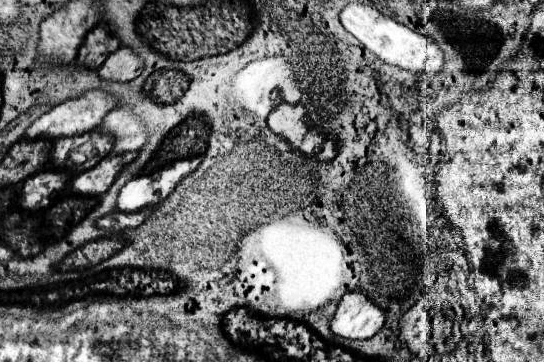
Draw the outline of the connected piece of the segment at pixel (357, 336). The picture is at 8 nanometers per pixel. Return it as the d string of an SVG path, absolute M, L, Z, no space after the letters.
M347 292L329 324L329 330L345 340L367 340L381 330L383 322L383 310L369 302L363 292Z

